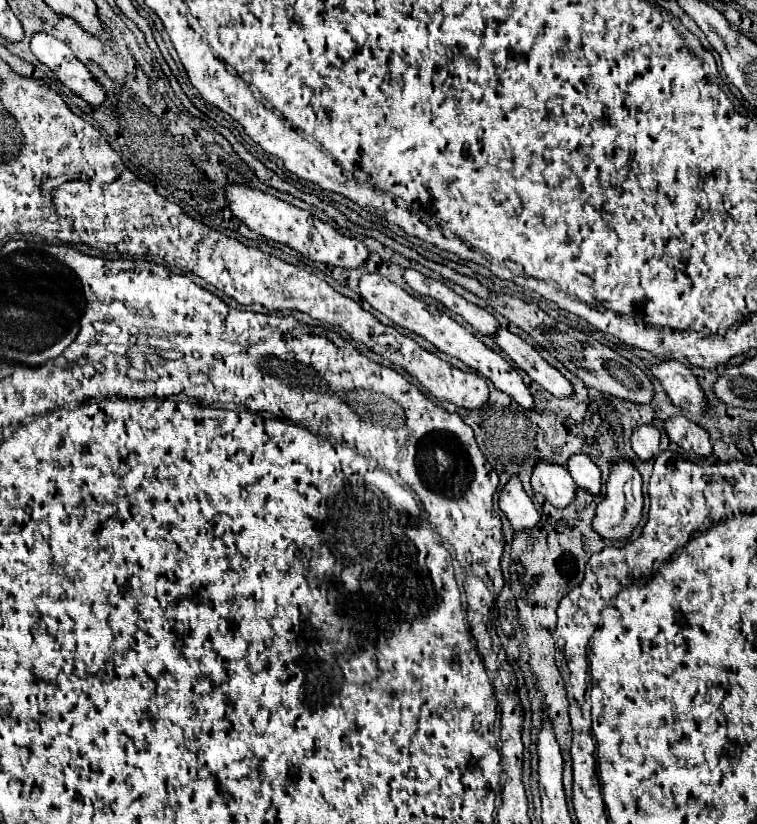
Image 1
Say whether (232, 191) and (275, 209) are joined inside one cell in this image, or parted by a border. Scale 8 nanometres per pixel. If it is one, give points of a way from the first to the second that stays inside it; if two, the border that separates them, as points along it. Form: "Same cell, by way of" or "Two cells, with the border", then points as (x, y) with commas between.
Same cell, by way of (254, 200)

